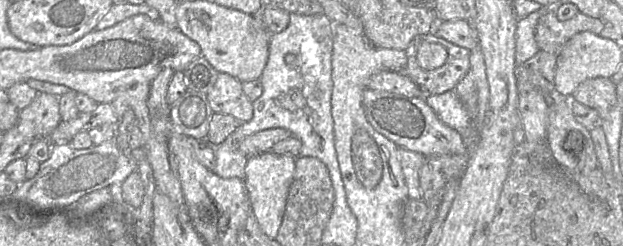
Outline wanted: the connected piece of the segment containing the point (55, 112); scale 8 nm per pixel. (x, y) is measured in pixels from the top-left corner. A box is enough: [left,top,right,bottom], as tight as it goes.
[16,92,60,139]

